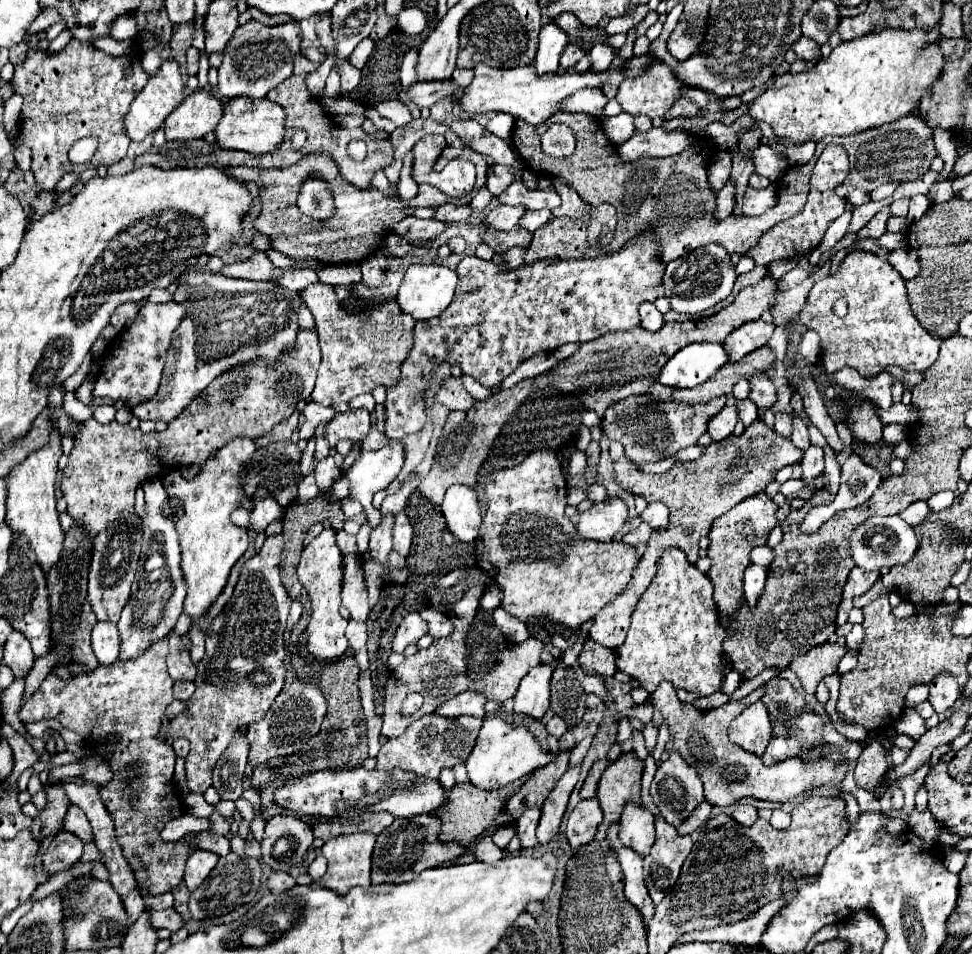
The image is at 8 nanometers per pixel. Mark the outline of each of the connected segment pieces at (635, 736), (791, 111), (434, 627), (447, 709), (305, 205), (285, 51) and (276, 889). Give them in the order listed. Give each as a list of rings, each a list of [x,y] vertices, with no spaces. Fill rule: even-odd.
[[[635,730],[635,732],[631,734],[631,738],[629,738],[627,742],[623,742],[623,744],[621,744],[621,748],[623,748],[623,752],[635,752],[635,754],[637,754],[637,758],[641,758],[641,762],[645,762],[645,758],[647,758],[645,740],[643,740],[641,730]]]
[[[883,30],[883,34],[867,34],[863,38],[857,38],[857,40],[851,40],[851,42],[843,42],[837,48],[833,48],[833,52],[831,52],[829,58],[819,60],[811,70],[801,72],[801,74],[789,74],[787,72],[787,74],[775,76],[773,84],[761,96],[757,96],[749,104],[747,114],[753,120],[767,122],[773,128],[773,134],[779,136],[779,138],[783,138],[789,144],[803,144],[803,142],[809,142],[809,140],[819,142],[825,136],[849,136],[849,134],[855,134],[855,132],[863,132],[867,128],[877,128],[877,126],[883,126],[887,122],[895,122],[895,120],[899,120],[899,118],[915,112],[915,108],[919,104],[919,98],[925,94],[925,90],[929,90],[929,86],[933,86],[935,78],[939,76],[939,70],[943,68],[943,54],[939,54],[939,44],[933,42],[931,46],[927,46],[927,42],[923,42],[923,38],[925,38],[925,32],[923,30]]]
[[[425,608],[421,614],[423,614],[423,618],[427,618],[429,634],[433,638],[443,638],[443,636],[449,636],[453,632],[453,624],[451,624],[447,614],[437,612],[435,608]]]
[[[465,690],[461,694],[457,694],[455,698],[447,700],[443,706],[437,708],[435,714],[439,716],[463,716],[463,714],[469,714],[469,716],[479,716],[483,718],[485,716],[485,702],[487,698],[481,694],[481,692],[475,692],[475,690]]]
[[[309,176],[301,186],[297,208],[313,220],[331,220],[335,216],[335,204],[329,184],[319,176]]]
[[[249,20],[245,26],[239,26],[223,50],[225,56],[219,66],[219,92],[227,98],[265,98],[269,90],[291,76],[293,58],[299,54],[301,40],[303,32],[295,20],[279,26],[265,26],[257,20]]]
[[[273,872],[267,886],[273,894],[283,894],[295,886],[295,878],[291,878],[287,872]]]

